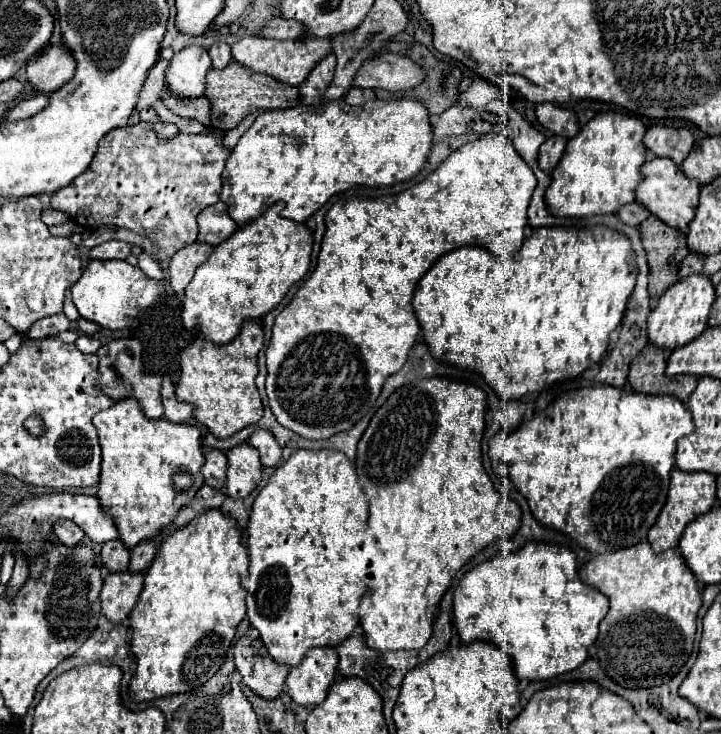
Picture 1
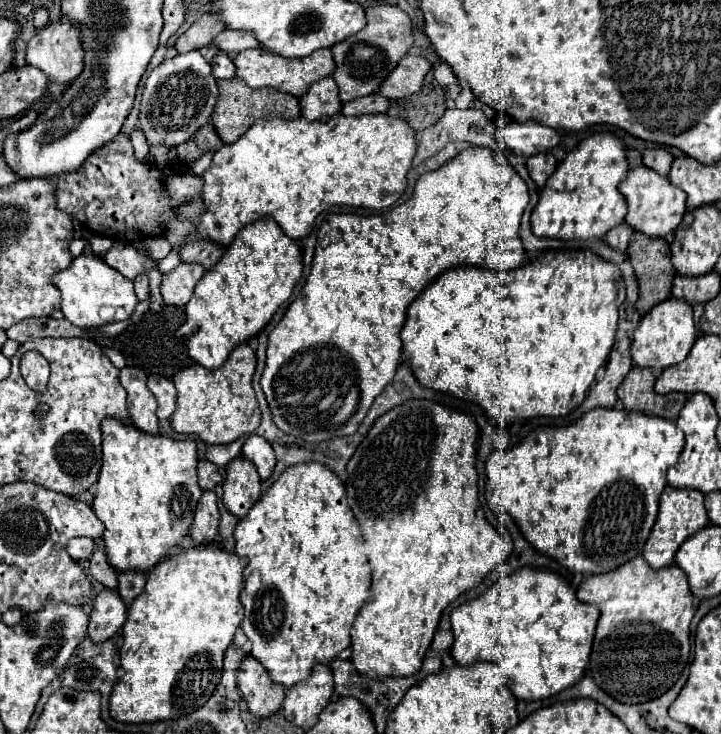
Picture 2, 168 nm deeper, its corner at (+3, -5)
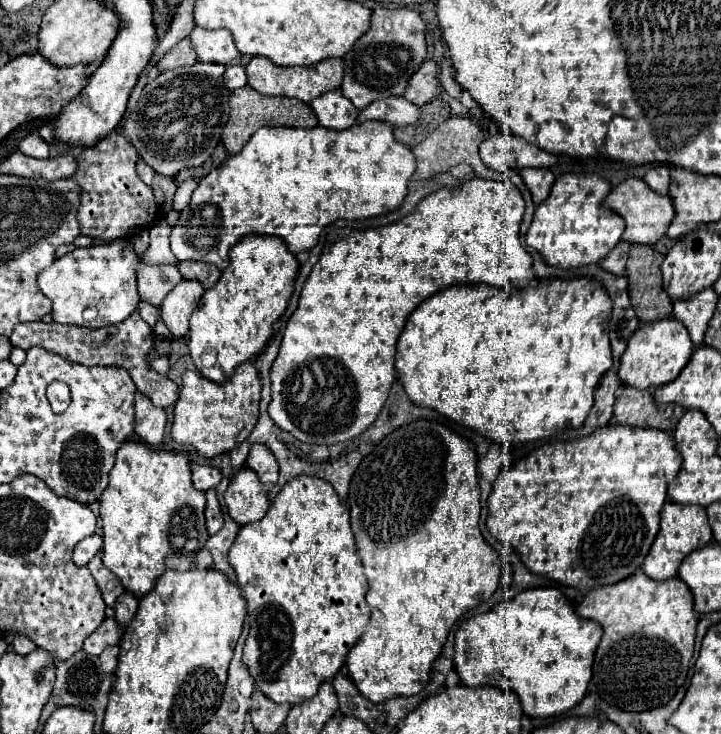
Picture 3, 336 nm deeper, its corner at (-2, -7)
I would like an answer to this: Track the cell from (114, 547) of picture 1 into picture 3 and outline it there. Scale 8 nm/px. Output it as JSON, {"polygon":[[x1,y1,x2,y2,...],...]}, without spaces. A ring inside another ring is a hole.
{"polygon":[[95,555,95,557,87,563,87,567,89,567,89,571,93,573,93,577,95,577,97,585,99,585,99,589,101,589,101,593,103,593,103,597,105,597,105,603,107,603,109,607,113,607,113,605,115,605,115,599,125,591,123,585,121,585,121,581,119,581,111,571,107,571,107,567,105,567,103,561,101,561,101,555]]}

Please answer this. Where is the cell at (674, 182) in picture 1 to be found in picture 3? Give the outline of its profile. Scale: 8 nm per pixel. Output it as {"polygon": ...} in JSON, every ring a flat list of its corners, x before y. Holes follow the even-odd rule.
{"polygon":[[637,177,625,179,621,185,613,187,613,191,605,199,605,205,609,209,615,209,625,219,627,227,625,227,623,239,629,243,655,245,667,233,667,227,671,225,671,221,675,217,673,199,669,195,655,193,643,179,637,179]]}

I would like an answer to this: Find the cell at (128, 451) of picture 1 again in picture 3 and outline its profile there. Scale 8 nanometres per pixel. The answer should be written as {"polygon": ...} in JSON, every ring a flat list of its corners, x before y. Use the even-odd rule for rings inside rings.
{"polygon":[[125,441,117,451,117,461,109,473,109,487,103,491,99,503,103,523,103,565,111,569,121,579,123,587,137,597,149,593,167,569,189,569,195,563,195,553,203,549,209,539,203,517,205,493,193,487,191,459,187,451,163,451,151,449,141,441]]}

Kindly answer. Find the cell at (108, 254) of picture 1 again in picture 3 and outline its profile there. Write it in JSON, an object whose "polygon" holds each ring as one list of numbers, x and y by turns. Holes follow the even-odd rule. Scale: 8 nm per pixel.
{"polygon":[[137,265,137,285,139,297,151,305,161,305,165,295,183,279,177,265]]}

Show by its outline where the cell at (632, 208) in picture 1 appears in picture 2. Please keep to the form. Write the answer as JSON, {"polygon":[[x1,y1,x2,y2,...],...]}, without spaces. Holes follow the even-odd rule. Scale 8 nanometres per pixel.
{"polygon":[[622,223,622,225,614,227,612,231,608,231,608,235,604,237,604,241,606,241,612,249,626,251,626,247,628,247,628,241,630,241,632,233,634,233,634,231,630,231,630,227,628,227,626,223]]}

